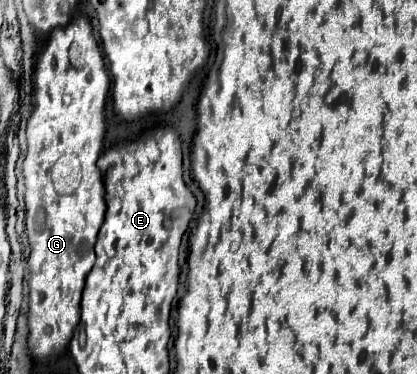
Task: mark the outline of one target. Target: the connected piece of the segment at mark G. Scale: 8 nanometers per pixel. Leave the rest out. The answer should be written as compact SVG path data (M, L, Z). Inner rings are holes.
M74 16L68 26L54 30L46 38L44 50L36 58L34 70L34 112L26 126L28 152L24 158L24 182L26 182L26 234L30 242L30 310L28 310L28 344L36 358L48 358L66 348L72 338L72 330L80 320L80 296L84 280L94 266L94 242L106 214L106 188L102 174L96 168L96 160L102 152L106 136L106 96L108 76L96 38L92 36L92 24L86 16ZM74 154L80 162L80 182L70 192L58 192L52 182L52 166L62 158Z

